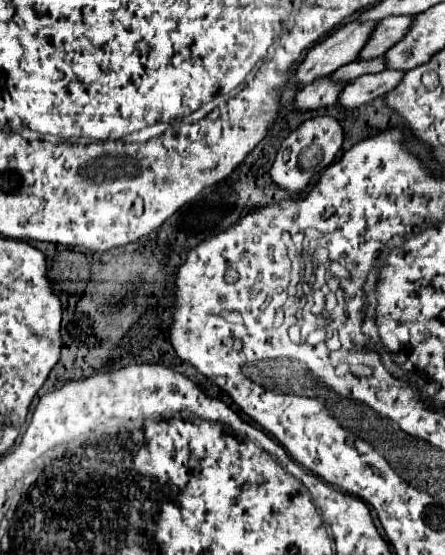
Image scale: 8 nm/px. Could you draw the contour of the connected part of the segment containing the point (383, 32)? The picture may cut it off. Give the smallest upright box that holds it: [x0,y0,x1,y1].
[360,16,414,58]

